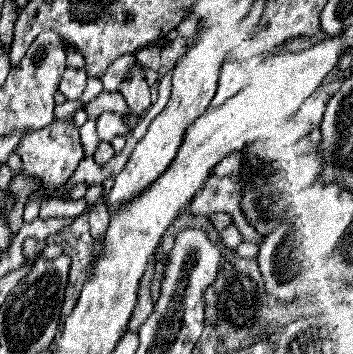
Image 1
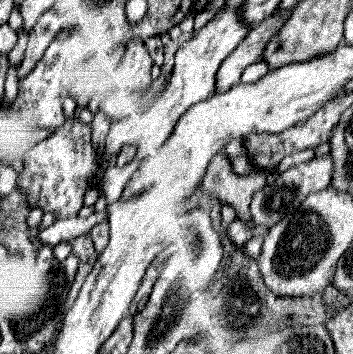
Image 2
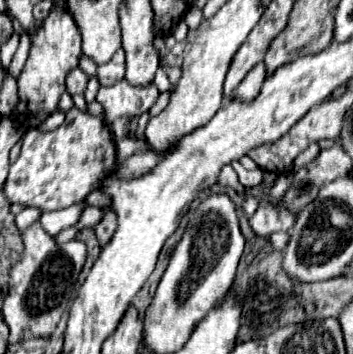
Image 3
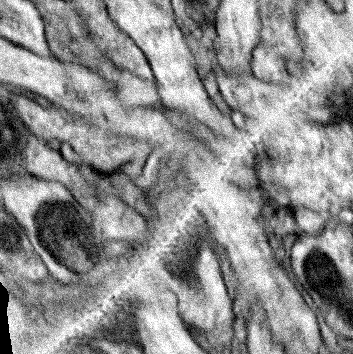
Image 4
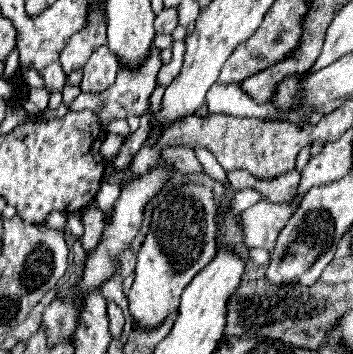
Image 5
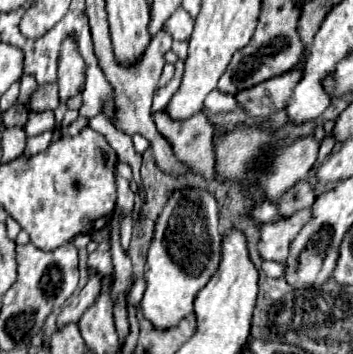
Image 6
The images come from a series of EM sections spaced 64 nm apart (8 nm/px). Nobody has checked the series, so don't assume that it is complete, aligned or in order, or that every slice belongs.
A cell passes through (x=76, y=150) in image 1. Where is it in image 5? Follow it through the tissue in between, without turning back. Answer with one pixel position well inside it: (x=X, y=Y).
(x=44, y=166)

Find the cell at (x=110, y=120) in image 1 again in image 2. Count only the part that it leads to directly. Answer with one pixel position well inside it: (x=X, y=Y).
(x=122, y=132)

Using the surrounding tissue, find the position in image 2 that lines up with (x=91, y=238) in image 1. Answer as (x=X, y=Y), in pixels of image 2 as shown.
(x=93, y=243)

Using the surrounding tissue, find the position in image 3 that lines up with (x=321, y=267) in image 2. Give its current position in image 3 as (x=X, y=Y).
(x=339, y=254)

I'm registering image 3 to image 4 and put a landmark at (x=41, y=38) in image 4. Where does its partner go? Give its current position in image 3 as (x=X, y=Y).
(x=338, y=27)

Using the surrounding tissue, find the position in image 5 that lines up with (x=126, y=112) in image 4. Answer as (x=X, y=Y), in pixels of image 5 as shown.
(x=242, y=119)

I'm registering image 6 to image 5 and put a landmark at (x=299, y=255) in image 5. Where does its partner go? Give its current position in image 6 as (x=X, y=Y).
(x=307, y=262)

